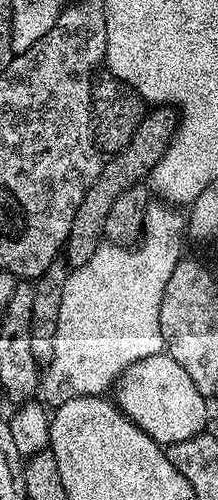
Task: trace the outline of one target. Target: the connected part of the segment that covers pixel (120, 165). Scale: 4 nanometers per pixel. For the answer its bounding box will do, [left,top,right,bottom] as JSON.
[63,105,179,268]

